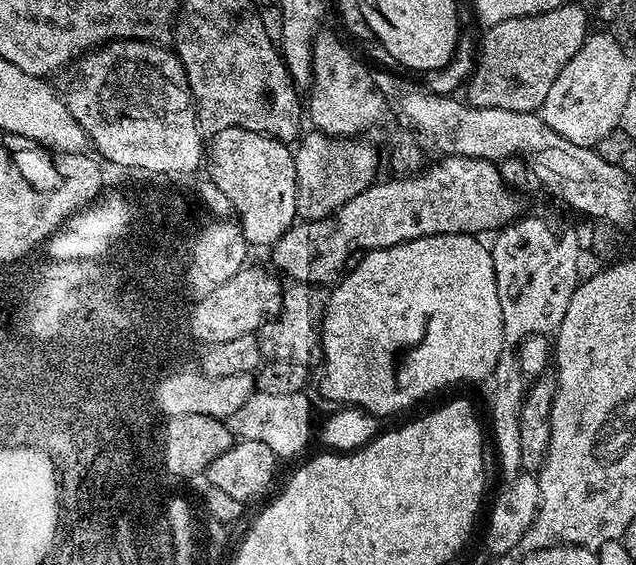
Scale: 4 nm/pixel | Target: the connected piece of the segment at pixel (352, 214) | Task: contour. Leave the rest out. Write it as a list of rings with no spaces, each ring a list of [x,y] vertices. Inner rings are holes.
[[[448,155],[442,156],[440,160],[438,165],[426,164],[420,171],[413,171],[408,175],[397,175],[401,177],[395,178],[394,181],[378,180],[359,195],[355,195],[355,199],[343,203],[343,207],[339,207],[323,219],[293,224],[271,246],[274,265],[272,268],[282,274],[285,272],[293,281],[302,281],[305,287],[311,287],[307,285],[329,287],[342,276],[343,270],[350,264],[349,256],[352,253],[360,254],[362,251],[371,249],[386,249],[404,241],[440,233],[481,235],[484,234],[484,229],[500,231],[522,216],[520,199],[505,186],[505,181],[497,170],[500,168],[494,162],[484,161],[481,157]]]

